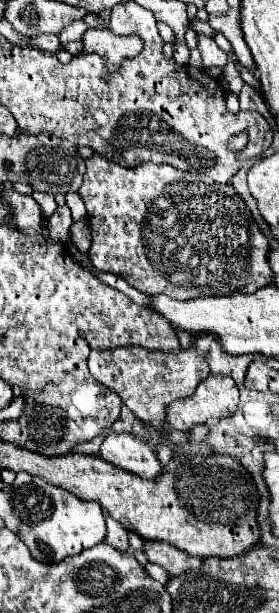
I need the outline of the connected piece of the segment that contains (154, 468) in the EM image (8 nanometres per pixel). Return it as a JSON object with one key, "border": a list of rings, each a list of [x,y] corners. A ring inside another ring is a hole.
{"border":[[[110,433],[100,447],[100,457],[146,479],[154,479],[162,469],[156,447],[130,433]]]}

